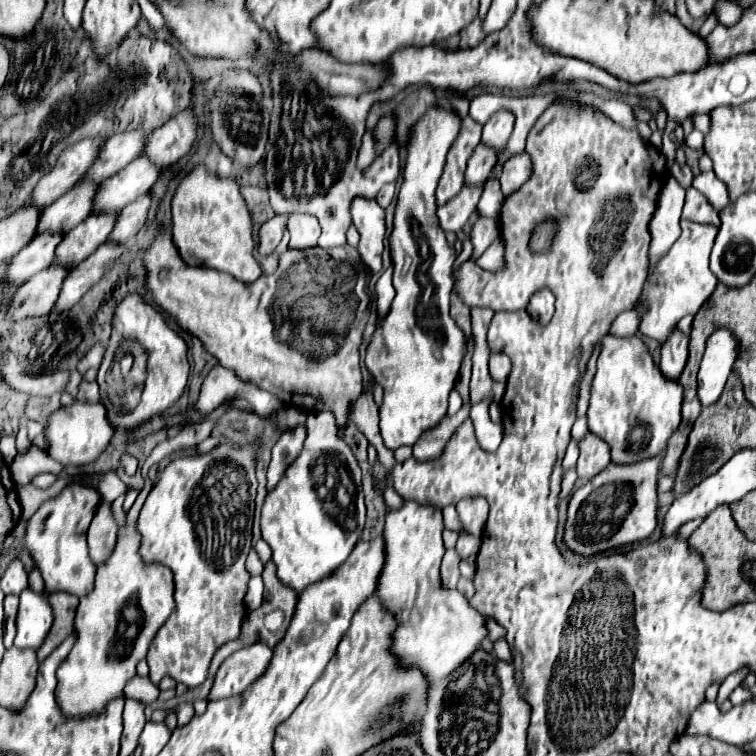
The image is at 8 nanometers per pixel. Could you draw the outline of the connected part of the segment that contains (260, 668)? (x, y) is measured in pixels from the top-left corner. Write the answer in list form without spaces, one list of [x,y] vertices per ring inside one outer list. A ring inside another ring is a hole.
[[[252,644],[230,654],[218,668],[208,700],[236,696],[248,688],[268,666],[272,648],[266,644]]]

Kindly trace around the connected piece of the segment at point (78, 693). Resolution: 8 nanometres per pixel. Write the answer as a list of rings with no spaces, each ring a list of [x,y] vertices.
[[[149,478],[144,482],[134,506],[128,510],[126,528],[118,530],[114,554],[98,566],[96,586],[80,598],[76,610],[74,630],[78,632],[78,640],[56,672],[56,698],[68,716],[100,712],[110,698],[122,696],[126,682],[136,674],[136,664],[146,658],[154,634],[176,608],[172,570],[162,564],[144,564],[140,556],[140,532],[134,526],[152,489]]]

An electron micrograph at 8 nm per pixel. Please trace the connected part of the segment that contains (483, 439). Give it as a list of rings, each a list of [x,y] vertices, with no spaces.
[[[478,402],[470,410],[470,418],[476,428],[476,438],[486,452],[496,452],[502,442],[502,426],[494,424],[488,416],[488,402]]]

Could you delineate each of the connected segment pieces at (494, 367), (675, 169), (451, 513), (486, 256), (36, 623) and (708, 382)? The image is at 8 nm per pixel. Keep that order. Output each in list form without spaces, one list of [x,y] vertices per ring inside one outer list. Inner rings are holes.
[[[490,354],[490,374],[498,382],[506,382],[511,371],[512,364],[508,356],[504,354]]]
[[[674,164],[672,166],[672,170],[670,170],[670,174],[678,180],[678,184],[684,188],[684,190],[688,190],[688,188],[692,188],[692,180],[694,180],[694,174],[692,174],[692,170],[686,166],[686,164]]]
[[[446,506],[446,508],[442,510],[442,514],[444,514],[444,526],[446,526],[446,528],[450,528],[450,530],[460,530],[460,520],[458,520],[458,514],[456,514],[454,506]]]
[[[498,236],[490,248],[480,256],[476,263],[484,270],[498,271],[504,266],[504,242],[502,236]]]
[[[30,586],[24,588],[26,592],[20,594],[20,608],[16,618],[16,640],[14,646],[18,648],[32,648],[38,650],[52,628],[52,606],[48,604],[48,590],[34,592]]]
[[[718,330],[708,338],[706,354],[698,372],[698,398],[702,406],[710,406],[720,398],[736,354],[736,340],[728,330]]]

